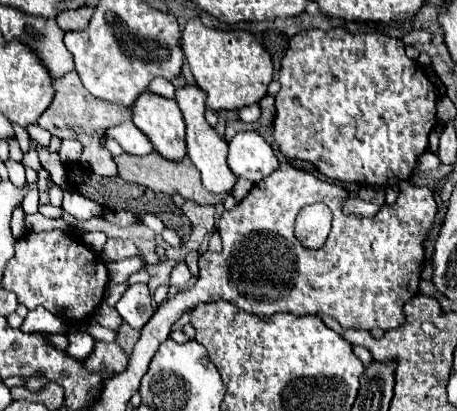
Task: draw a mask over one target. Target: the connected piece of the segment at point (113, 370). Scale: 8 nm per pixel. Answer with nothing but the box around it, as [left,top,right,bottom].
[83,340,129,380]

